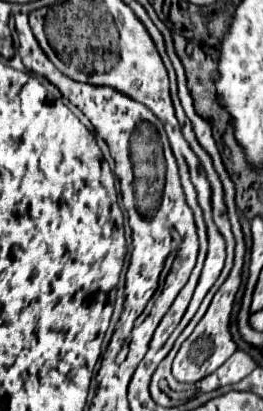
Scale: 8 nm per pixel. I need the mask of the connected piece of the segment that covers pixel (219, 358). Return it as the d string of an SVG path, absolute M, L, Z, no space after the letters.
M171 41L171 45L167 47L167 53L169 53L169 57L171 57L171 61L173 61L173 67L175 67L175 71L177 71L177 81L179 81L179 99L181 99L181 103L183 103L183 109L185 109L185 113L187 113L187 117L191 119L191 123L193 123L193 131L195 131L195 135L197 135L197 139L199 139L199 143L201 143L201 147L213 157L213 163L215 163L215 169L217 169L217 173L219 173L219 177L221 177L221 181L223 181L223 189L225 189L225 203L227 203L227 209L229 209L229 219L231 219L231 225L233 225L233 233L235 233L235 239L237 239L237 247L235 247L235 265L233 265L233 269L231 269L231 273L229 273L229 277L227 277L227 281L223 283L225 285L225 295L219 295L217 297L217 293L215 293L215 297L213 297L213 301L211 303L223 303L223 311L219 313L219 311L215 311L215 309L207 309L207 313L203 315L203 319L199 321L199 325L195 327L195 331L189 335L189 339L181 345L181 349L179 349L179 353L177 353L177 357L173 359L173 377L177 379L177 381L181 381L181 383L197 383L197 381L201 381L203 377L207 377L207 375L211 375L213 371L217 371L217 367L221 367L233 353L235 353L235 349L237 349L237 345L235 345L235 341L231 339L231 331L229 331L229 325L231 325L231 311L233 311L233 301L235 301L235 295L237 295L237 291L239 291L239 287L241 287L241 269L243 269L243 257L245 257L245 239L243 239L243 231L241 231L241 225L239 225L239 217L237 217L237 207L235 207L235 185L233 185L233 181L231 181L231 177L229 177L229 173L227 173L227 169L225 169L225 165L223 165L223 161L221 161L221 155L219 155L219 151L217 151L217 145L215 145L215 139L213 139L213 133L211 133L211 123L207 121L207 119L203 119L201 115L197 115L195 113L195 107L193 107L193 97L191 97L191 93L189 93L189 89L187 89L187 77L185 77L185 69L183 69L183 63L181 63L181 59L177 57L177 53L175 53L175 47L173 47L173 41Z

